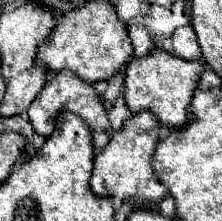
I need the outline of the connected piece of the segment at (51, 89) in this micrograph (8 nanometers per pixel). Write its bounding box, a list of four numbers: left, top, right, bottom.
[28,73,110,137]

